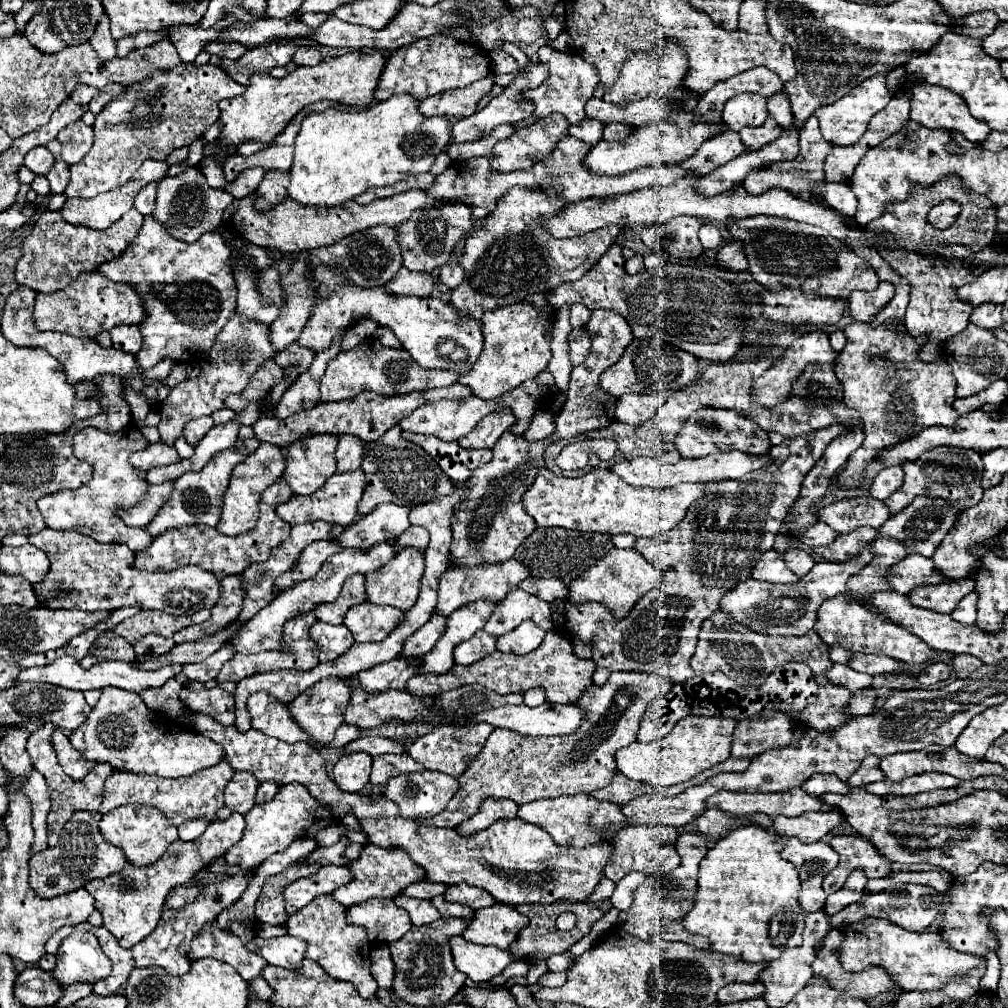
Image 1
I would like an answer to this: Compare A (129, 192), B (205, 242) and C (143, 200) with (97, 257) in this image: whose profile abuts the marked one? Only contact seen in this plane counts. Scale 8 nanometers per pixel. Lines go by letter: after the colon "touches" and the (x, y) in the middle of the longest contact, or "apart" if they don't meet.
A: touches (91, 227)
B: touches (126, 246)
C: touches (138, 211)

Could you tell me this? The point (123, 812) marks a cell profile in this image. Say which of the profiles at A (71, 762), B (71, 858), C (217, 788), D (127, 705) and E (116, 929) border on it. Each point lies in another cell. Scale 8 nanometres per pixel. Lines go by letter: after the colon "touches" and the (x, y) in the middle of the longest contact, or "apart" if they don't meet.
A: apart
B: touches (110, 842)
C: touches (149, 806)
D: apart
E: touches (156, 860)

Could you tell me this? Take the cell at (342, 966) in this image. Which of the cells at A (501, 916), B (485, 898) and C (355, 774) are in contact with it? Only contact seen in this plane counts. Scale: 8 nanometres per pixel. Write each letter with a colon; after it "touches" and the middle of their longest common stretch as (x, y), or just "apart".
A: apart
B: apart
C: apart

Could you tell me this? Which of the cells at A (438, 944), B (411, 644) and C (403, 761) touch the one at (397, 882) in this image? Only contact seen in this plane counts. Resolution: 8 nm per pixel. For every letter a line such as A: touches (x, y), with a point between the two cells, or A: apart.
A: apart
B: apart
C: apart

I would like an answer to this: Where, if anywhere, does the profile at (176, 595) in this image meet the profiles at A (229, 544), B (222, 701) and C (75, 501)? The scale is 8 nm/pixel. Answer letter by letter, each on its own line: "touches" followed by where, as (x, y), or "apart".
A: touches (163, 568)
B: apart
C: touches (92, 538)

